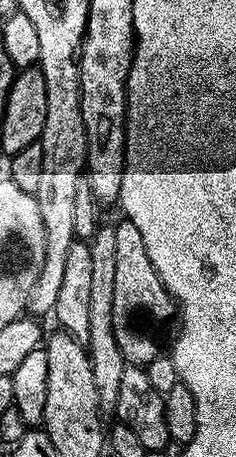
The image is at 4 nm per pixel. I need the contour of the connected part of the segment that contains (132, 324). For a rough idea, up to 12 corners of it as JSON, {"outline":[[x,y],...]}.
{"outline":[[138,226],[115,227],[114,337],[127,363],[165,351],[178,305]]}

